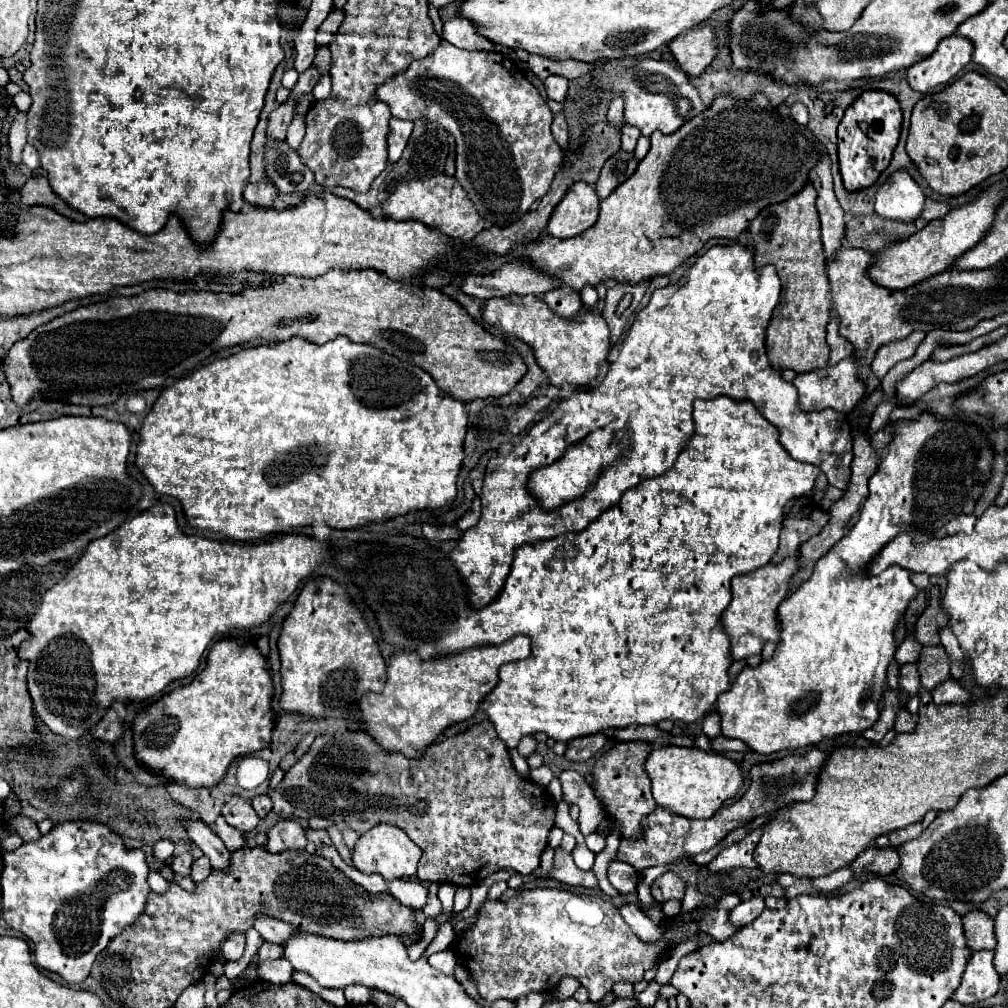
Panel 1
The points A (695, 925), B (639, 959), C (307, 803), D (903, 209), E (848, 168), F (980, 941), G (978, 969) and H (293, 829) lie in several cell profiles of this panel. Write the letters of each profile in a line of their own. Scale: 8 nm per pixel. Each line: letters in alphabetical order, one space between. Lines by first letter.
A B
C
D
E
F
G
H

